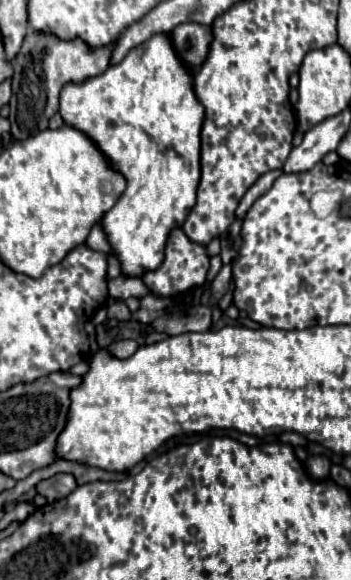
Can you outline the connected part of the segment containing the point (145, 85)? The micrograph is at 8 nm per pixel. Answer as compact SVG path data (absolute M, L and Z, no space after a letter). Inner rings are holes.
M156 35L130 49L124 61L110 65L100 77L90 77L80 85L64 85L60 93L60 115L66 125L92 139L106 155L108 165L126 179L124 193L100 219L110 249L120 261L122 275L142 277L144 273L158 269L164 261L164 247L170 231L184 225L196 203L200 181L200 129L204 121L204 109L196 101L192 89L192 75L176 61L176 53L172 53L172 45L168 45L168 35Z

